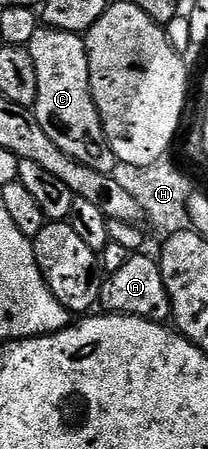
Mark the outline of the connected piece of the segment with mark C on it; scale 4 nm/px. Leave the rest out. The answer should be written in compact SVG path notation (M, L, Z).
M41 27L34 31L34 39L30 39L26 47L30 51L30 59L34 59L34 68L38 70L38 99L34 112L42 131L50 135L50 143L66 151L66 155L79 165L111 173L118 162L92 98L85 38L78 33Z

